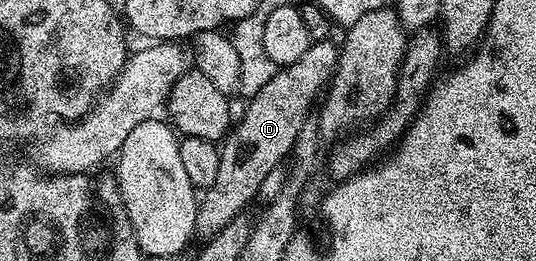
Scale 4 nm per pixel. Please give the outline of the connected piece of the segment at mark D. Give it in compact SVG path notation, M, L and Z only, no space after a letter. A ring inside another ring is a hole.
M330 40L309 43L301 59L277 69L260 91L247 99L248 107L244 115L241 118L239 115L219 147L212 183L203 191L196 208L196 234L202 236L201 239L212 238L222 232L230 220L245 213L249 209L247 206L255 200L256 193L263 191L266 176L270 176L270 172L274 172L274 168L289 157L299 130L304 122L309 121L308 109L312 101L314 106L318 95L323 93L332 79L338 51L337 45Z

